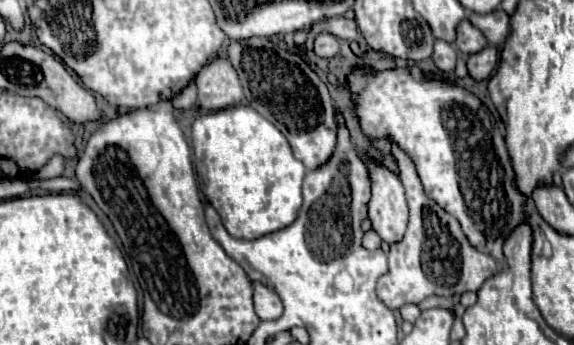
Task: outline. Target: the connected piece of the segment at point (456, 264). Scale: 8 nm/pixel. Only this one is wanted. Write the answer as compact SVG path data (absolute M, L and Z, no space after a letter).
M392 148L392 156L400 168L400 180L406 188L406 200L410 206L410 222L402 242L392 244L388 252L390 270L378 282L378 298L392 310L402 308L404 304L420 304L428 296L456 296L468 290L476 292L486 278L496 274L498 264L490 254L484 254L470 246L464 236L458 220L432 202L420 184L414 162L400 150Z

